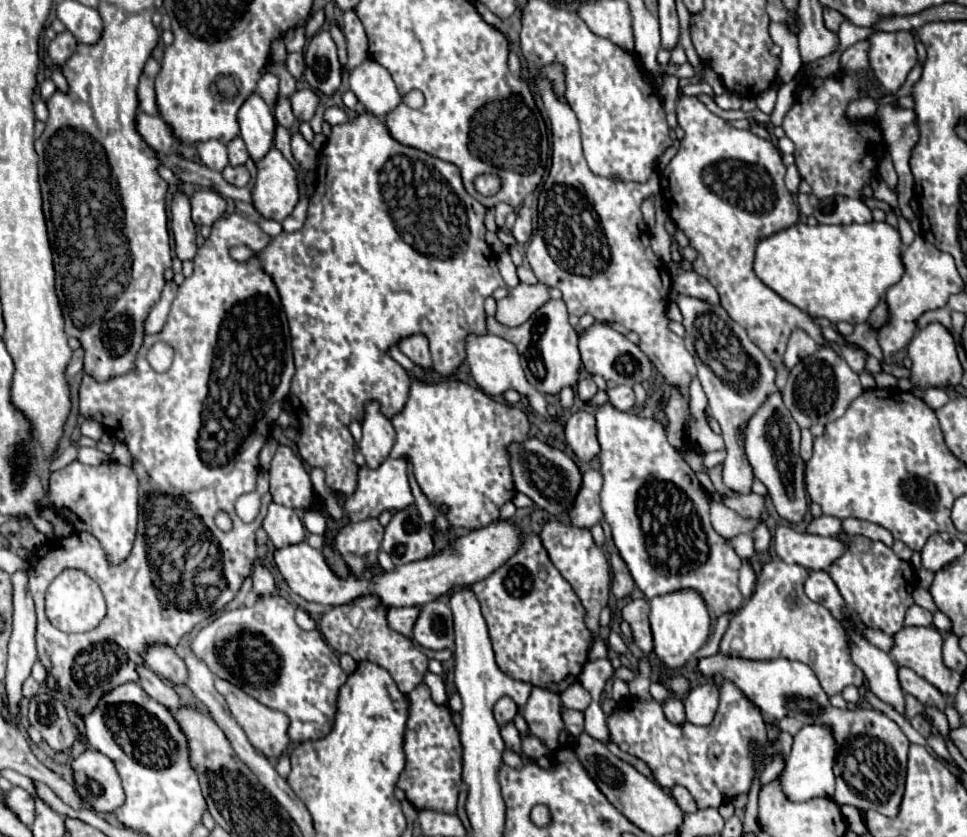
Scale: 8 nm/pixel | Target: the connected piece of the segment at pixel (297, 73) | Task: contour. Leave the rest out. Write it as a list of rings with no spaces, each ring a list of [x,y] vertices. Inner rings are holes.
[[[289,53],[289,57],[287,57],[287,69],[289,69],[289,73],[291,73],[295,79],[299,79],[299,77],[303,75],[303,71],[305,71],[303,53]]]

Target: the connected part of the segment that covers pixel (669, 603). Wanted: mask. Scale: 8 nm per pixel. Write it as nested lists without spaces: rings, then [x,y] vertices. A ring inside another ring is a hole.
[[[681,589],[681,591],[673,591],[669,595],[653,597],[649,603],[651,603],[649,621],[651,621],[651,629],[653,629],[653,639],[655,639],[653,651],[657,653],[659,661],[667,669],[677,671],[691,659],[691,655],[695,655],[699,651],[699,647],[711,635],[711,617],[705,607],[705,601],[701,599],[699,591]]]

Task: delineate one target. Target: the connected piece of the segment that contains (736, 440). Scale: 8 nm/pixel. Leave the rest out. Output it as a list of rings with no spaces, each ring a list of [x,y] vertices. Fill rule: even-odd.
[[[671,293],[671,299],[677,301],[683,313],[685,325],[685,347],[693,355],[697,365],[697,379],[703,385],[703,391],[709,399],[709,411],[719,421],[727,457],[723,461],[723,483],[735,493],[751,493],[753,471],[745,457],[743,443],[739,437],[739,427],[755,409],[775,391],[775,367],[765,359],[765,353],[747,337],[747,331],[735,323],[721,305],[709,305],[705,301]]]

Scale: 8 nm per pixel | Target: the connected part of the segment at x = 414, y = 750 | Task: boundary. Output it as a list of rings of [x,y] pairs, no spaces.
[[[419,683],[411,695],[411,711],[405,733],[407,763],[397,781],[397,787],[405,791],[407,799],[417,809],[435,809],[443,813],[455,813],[457,797],[461,789],[461,743],[459,731],[453,725],[447,705],[437,707],[429,695],[429,687]]]

